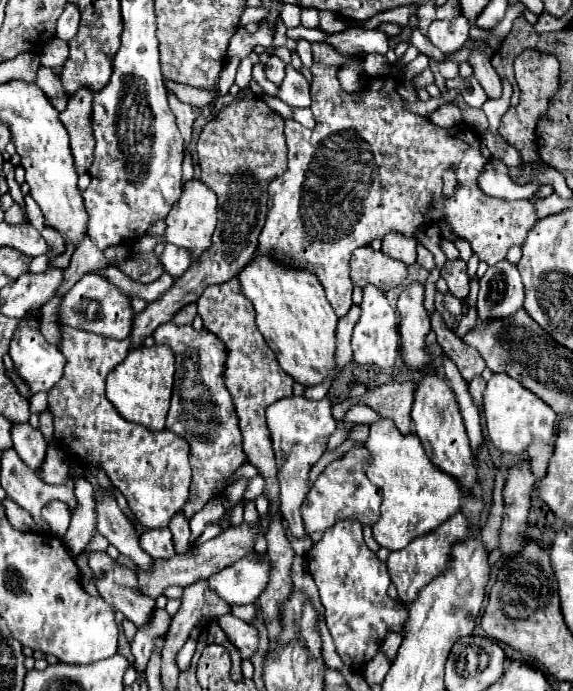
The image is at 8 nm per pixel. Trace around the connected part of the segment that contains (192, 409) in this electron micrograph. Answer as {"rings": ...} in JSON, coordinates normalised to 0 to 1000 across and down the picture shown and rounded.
{"rings":[[[302,465],[274,473],[274,479],[267,479],[267,491],[271,496],[295,499],[305,511],[309,537],[288,618],[330,641],[337,696],[333,716],[319,740],[323,748],[333,751],[368,719],[375,719],[375,708],[386,705],[389,690],[403,687],[428,667],[407,577],[389,554],[389,520],[396,520],[396,508],[389,508],[382,488],[368,485],[361,476],[340,479],[333,470],[312,473]]]}

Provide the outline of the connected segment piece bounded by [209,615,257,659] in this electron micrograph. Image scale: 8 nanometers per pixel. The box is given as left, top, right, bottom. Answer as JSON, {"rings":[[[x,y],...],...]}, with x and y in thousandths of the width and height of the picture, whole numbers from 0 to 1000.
{"rings":[[[389,890],[389,896],[372,893],[365,899],[386,902],[386,907],[393,910],[393,919],[403,925],[403,931],[410,936],[417,936],[424,954],[435,954],[445,945],[445,939],[449,939],[449,913],[435,902],[407,893],[407,890]]]}

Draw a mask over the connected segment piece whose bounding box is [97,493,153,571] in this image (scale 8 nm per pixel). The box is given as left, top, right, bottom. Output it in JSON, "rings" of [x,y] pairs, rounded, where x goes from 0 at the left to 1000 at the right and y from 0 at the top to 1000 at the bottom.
{"rings":[[[183,713],[169,722],[169,768],[211,800],[232,809],[246,826],[267,823],[267,809],[243,792],[243,774],[236,763],[208,740],[204,725]]]}

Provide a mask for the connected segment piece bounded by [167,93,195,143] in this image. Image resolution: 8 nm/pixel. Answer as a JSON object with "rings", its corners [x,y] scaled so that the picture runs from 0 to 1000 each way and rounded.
{"rings":[[[291,135],[291,143],[295,143],[295,155],[298,161],[305,164],[309,169],[309,181],[312,181],[312,190],[323,201],[323,207],[333,204],[333,181],[340,175],[340,164],[337,164],[337,155],[326,152],[326,149],[316,149],[305,135]]]}

